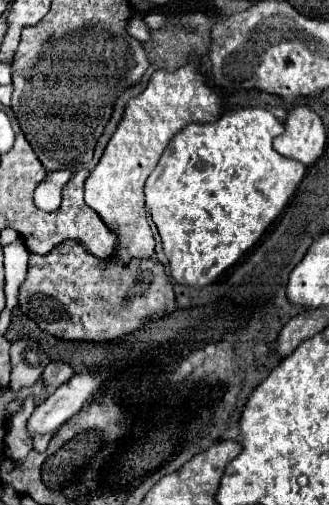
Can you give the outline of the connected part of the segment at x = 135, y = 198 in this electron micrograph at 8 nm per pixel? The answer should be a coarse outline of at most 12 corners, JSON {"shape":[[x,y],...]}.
{"shape":[[193,65],[155,71],[129,101],[85,203],[113,259],[151,259],[145,181],[221,89]]}

